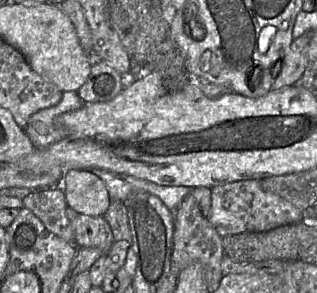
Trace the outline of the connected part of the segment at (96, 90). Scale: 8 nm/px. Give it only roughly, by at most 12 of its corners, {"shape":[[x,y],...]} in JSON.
{"shape":[[94,60],[78,90],[84,103],[106,102],[123,88],[123,76]]}

